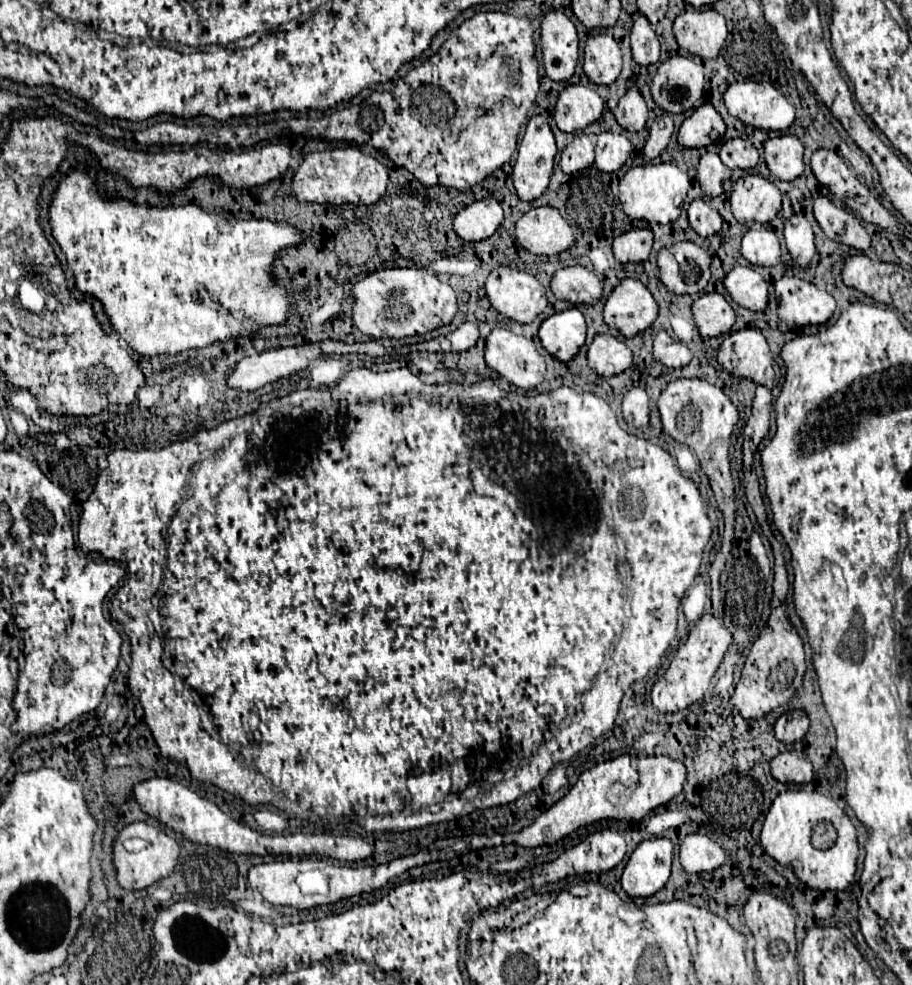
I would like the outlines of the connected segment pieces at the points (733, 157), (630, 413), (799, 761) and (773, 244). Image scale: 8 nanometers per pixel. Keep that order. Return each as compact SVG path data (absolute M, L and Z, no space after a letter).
M749 139L725 141L719 151L719 157L729 169L743 169L743 171L755 167L759 161L759 153Z
M633 387L623 397L623 417L635 427L643 427L649 423L649 397L645 389Z
M785 751L771 761L771 775L781 783L805 785L813 779L813 767L803 753Z
M751 227L741 241L741 254L751 265L771 267L781 261L779 239L765 227Z

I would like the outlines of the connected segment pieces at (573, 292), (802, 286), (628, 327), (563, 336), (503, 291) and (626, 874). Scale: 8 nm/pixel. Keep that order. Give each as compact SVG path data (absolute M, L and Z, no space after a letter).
M565 267L553 273L551 291L557 299L577 303L577 293L587 291L593 301L599 301L603 293L603 281L585 267Z
M785 275L775 281L775 295L779 299L779 317L787 325L819 325L827 323L835 311L831 293L817 289L813 283L799 277Z
M625 277L609 293L603 307L603 319L621 335L633 337L653 325L657 311L657 303L649 289L639 279Z
M577 307L553 313L539 327L541 345L549 355L567 363L585 343L585 317Z
M497 267L485 281L485 291L491 305L505 317L519 323L531 323L547 307L543 285L525 271Z
M647 839L631 853L621 875L621 887L629 897L651 897L669 879L673 843L669 839Z

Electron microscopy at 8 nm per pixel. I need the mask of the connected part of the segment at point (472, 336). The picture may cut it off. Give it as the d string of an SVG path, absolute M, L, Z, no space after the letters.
M465 321L465 323L461 323L455 331L447 333L445 339L451 343L451 351L453 351L453 353L457 353L457 351L467 351L467 349L471 349L471 347L477 343L477 339L479 339L479 329L477 329L475 323Z

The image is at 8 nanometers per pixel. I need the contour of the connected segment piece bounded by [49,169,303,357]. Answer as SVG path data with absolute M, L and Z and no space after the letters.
M75 169L73 173L69 173L67 179L61 181L59 189L55 191L55 197L51 201L49 207L49 223L51 223L51 233L57 239L57 243L61 245L69 267L75 271L75 283L77 289L81 293L89 293L95 295L105 311L107 317L111 319L111 325L117 329L117 333L127 341L129 347L133 347L133 351L137 351L143 357L155 357L155 355L163 355L163 353L179 353L183 349L201 349L207 347L215 341L227 341L229 337L239 337L239 335L251 335L253 331L259 331L263 325L279 325L289 317L289 301L287 301L287 291L283 287L277 287L277 283L271 277L273 271L273 259L275 253L283 247L291 247L291 245L299 245L303 239L303 233L287 223L273 223L269 219L221 219L217 215L205 213L201 207L197 205L187 205L187 207L139 207L135 203L129 203L125 199L117 199L117 201L105 201L99 197L95 185L93 185L93 173L83 171L83 169Z

